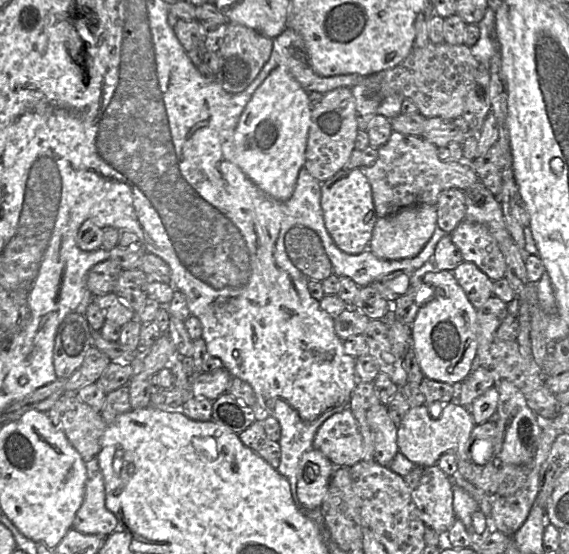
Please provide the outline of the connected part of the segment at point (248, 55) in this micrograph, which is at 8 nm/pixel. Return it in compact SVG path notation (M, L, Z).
M228 23L224 42L217 51L219 55L219 69L215 74L215 82L231 94L244 91L268 61L272 52L272 46L272 38L263 36L246 26Z

